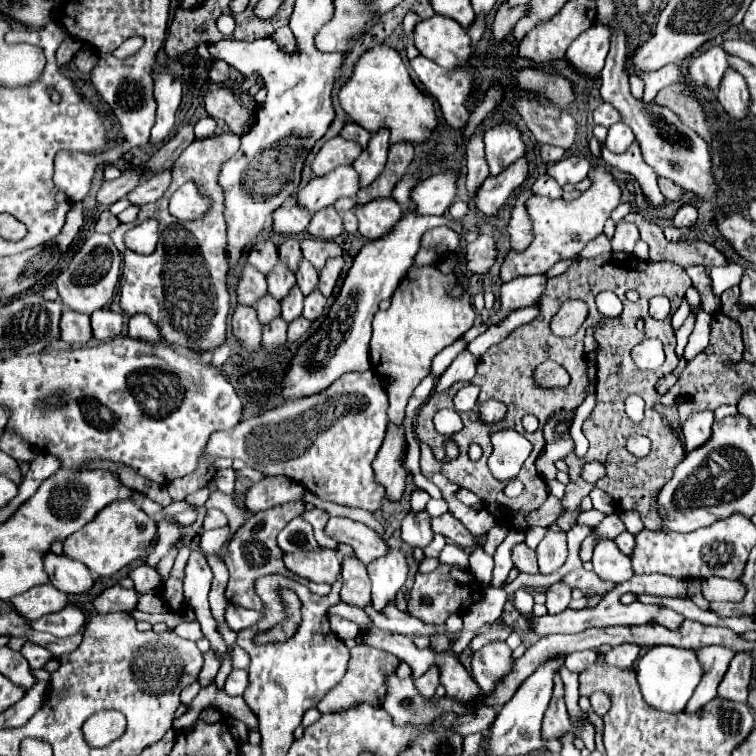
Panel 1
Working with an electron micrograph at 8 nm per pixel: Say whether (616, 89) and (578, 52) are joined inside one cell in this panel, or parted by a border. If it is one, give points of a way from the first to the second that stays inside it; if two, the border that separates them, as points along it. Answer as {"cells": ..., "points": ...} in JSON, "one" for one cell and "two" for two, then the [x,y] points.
{"cells":"two","points":[[598,78],[601,74],[602,68],[605,66],[605,61],[608,57],[608,52],[610,52],[611,37],[613,34],[612,30]]}

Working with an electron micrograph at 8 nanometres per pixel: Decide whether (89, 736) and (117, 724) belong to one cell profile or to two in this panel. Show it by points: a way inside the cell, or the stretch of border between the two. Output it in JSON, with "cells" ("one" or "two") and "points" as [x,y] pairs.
{"cells":"one","points":[[115,726]]}

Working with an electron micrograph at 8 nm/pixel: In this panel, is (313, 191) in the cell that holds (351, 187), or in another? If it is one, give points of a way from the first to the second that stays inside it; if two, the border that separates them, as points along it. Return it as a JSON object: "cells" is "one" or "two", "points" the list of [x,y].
{"cells":"one","points":[[332,191]]}

